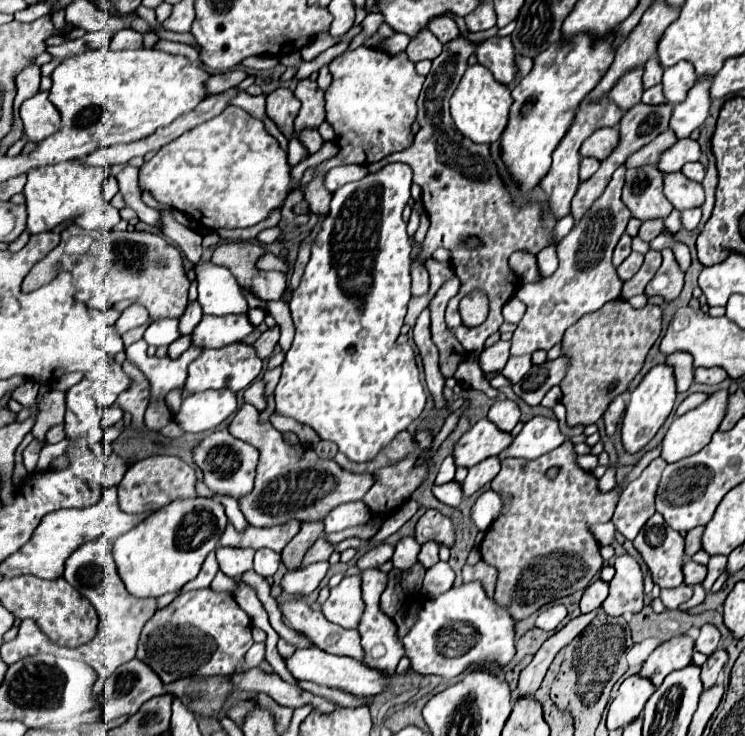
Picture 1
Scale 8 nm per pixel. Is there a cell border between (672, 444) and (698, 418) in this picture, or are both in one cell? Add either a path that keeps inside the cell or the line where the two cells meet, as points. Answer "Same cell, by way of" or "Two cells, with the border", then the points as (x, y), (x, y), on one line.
Same cell, by way of (692, 438)

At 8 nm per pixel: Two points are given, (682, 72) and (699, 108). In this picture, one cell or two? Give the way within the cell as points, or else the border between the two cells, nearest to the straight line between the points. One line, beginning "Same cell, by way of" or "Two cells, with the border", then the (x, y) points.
Two cells, with the border (674, 104), (683, 102), (687, 98), (688, 92), (691, 90), (691, 87), (697, 82), (698, 76)

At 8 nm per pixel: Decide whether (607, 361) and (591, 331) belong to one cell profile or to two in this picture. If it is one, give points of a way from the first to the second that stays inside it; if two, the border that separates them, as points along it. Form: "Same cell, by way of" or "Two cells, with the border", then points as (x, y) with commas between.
Same cell, by way of (606, 344)

